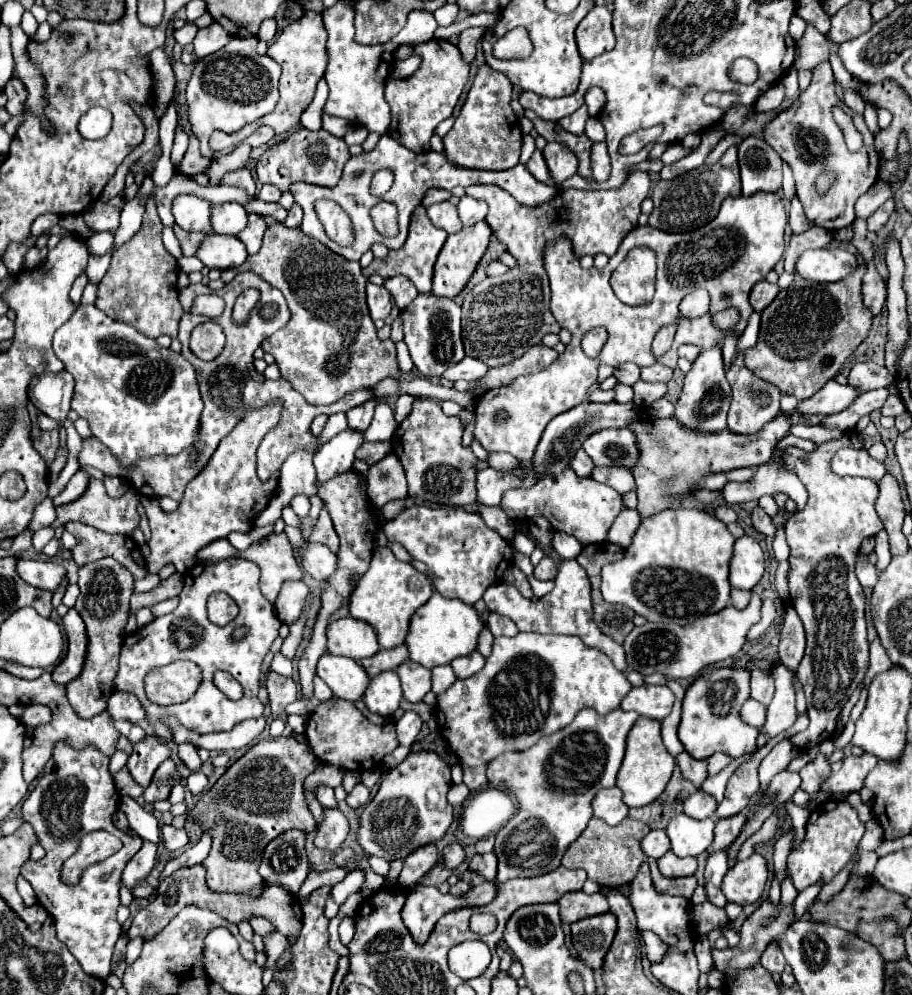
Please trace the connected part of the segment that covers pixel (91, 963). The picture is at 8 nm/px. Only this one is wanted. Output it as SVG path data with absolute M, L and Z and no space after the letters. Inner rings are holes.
M58 743L54 749L56 771L44 775L38 785L30 791L22 805L22 819L34 827L38 843L44 847L44 859L28 859L20 867L20 875L32 885L36 899L52 915L58 939L68 947L68 951L78 959L80 967L98 979L104 979L110 973L112 951L122 933L120 923L116 921L118 899L118 881L126 863L140 849L140 837L130 837L114 827L112 815L118 811L118 799L114 779L108 771L108 757L86 747L84 751L72 749L68 743ZM96 829L104 829L122 839L122 849L108 857L106 861L94 863L80 875L80 883L68 887L60 877L62 865L76 851L80 839Z

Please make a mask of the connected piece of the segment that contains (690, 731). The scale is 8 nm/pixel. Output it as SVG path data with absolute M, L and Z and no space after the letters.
M712 669L698 677L686 691L682 701L682 721L678 737L684 749L694 759L708 759L710 755L724 751L730 757L740 757L756 749L758 729L740 721L740 707L750 699L750 673L746 669Z

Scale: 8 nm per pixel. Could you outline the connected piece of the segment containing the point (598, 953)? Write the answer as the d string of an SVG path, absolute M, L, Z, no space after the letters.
M612 913L588 917L572 925L572 941L578 957L592 969L602 969L604 957L616 935L616 917Z

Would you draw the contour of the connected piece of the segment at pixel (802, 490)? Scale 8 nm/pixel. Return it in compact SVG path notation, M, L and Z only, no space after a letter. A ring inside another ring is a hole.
M774 451L768 463L762 463L754 469L754 477L744 483L726 483L722 489L724 501L728 505L738 505L744 501L758 499L762 495L776 495L786 493L790 499L796 501L798 509L806 505L806 487L800 483L800 479L790 471L784 463L786 451Z

